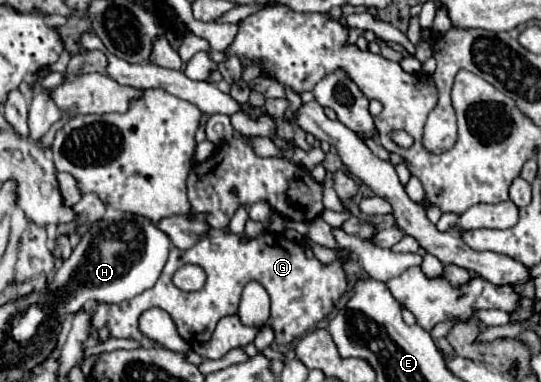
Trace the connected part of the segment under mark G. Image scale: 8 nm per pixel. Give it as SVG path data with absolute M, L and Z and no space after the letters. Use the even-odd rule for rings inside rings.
M211 228L193 248L189 250L179 250L171 248L169 250L169 260L157 280L157 284L151 290L145 290L143 294L137 294L135 298L121 302L121 304L103 304L99 302L95 312L91 314L91 324L99 330L107 326L111 330L111 336L115 338L133 338L133 340L143 340L143 334L139 334L139 314L143 314L149 308L161 308L165 310L177 330L179 336L189 342L191 346L203 344L211 340L211 334L215 332L215 326L219 318L225 318L227 314L235 314L239 300L241 300L241 290L245 288L247 282L259 282L267 290L271 298L271 330L275 332L275 344L289 344L291 340L307 334L319 320L323 320L329 310L333 308L333 302L327 304L327 298L319 296L319 300L313 300L313 310L307 310L307 300L295 286L309 286L309 280L323 280L329 278L325 276L325 264L321 264L315 256L309 258L305 250L291 240L285 240L283 234L273 234L273 232L263 232L255 238L243 238L241 234L233 234L229 230L215 230ZM185 264L197 264L205 270L207 282L201 290L197 292L183 292L179 290L171 278L177 268Z

